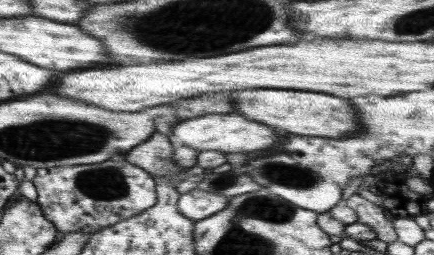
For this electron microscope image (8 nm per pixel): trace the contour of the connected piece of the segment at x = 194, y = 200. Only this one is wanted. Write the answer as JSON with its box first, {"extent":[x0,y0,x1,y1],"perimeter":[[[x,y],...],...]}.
{"extent":[177,189,229,221],"perimeter":[[[195,189],[180,194],[178,204],[177,208],[183,215],[198,221],[211,216],[211,214],[221,212],[223,208],[227,208],[229,197]]]}

